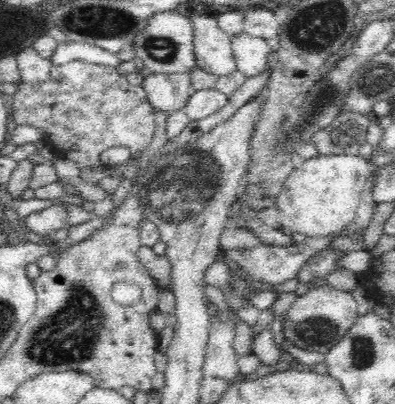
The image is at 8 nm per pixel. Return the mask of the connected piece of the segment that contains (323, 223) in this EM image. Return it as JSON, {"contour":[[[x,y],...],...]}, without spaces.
{"contour":[[[319,154],[304,160],[302,166],[284,182],[277,197],[280,229],[288,234],[300,232],[308,237],[340,233],[354,220],[364,186],[372,173],[373,165],[360,155]]]}

